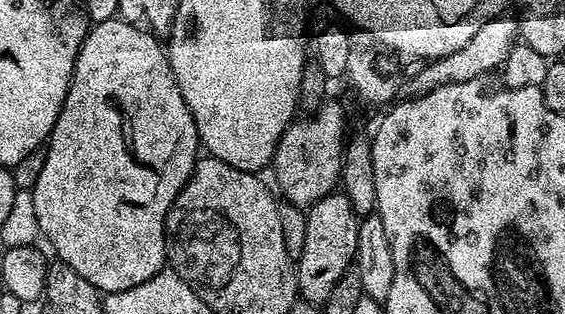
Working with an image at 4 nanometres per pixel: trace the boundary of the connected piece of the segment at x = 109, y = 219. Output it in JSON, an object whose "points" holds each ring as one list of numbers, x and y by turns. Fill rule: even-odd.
{"points":[[119,16,93,23,87,29,86,39,82,42,80,52,74,61,74,75,70,81,68,96,60,108,60,116,52,128,44,149,46,151,44,169,41,170,40,180,36,180,33,189,36,200,36,220,40,220,41,237,50,241,50,246,58,253,55,255,60,261,76,268,76,272,80,272,80,276,84,276,84,280,88,280,88,284,102,291,103,295,136,288,136,284,144,284,144,280,152,280,152,276,159,274,167,265,166,217,176,196,192,176,194,165,200,157,196,124,192,120,192,112,188,112,188,104,184,104,184,96,180,96,176,76,172,76,165,45,149,29,125,22]]}

